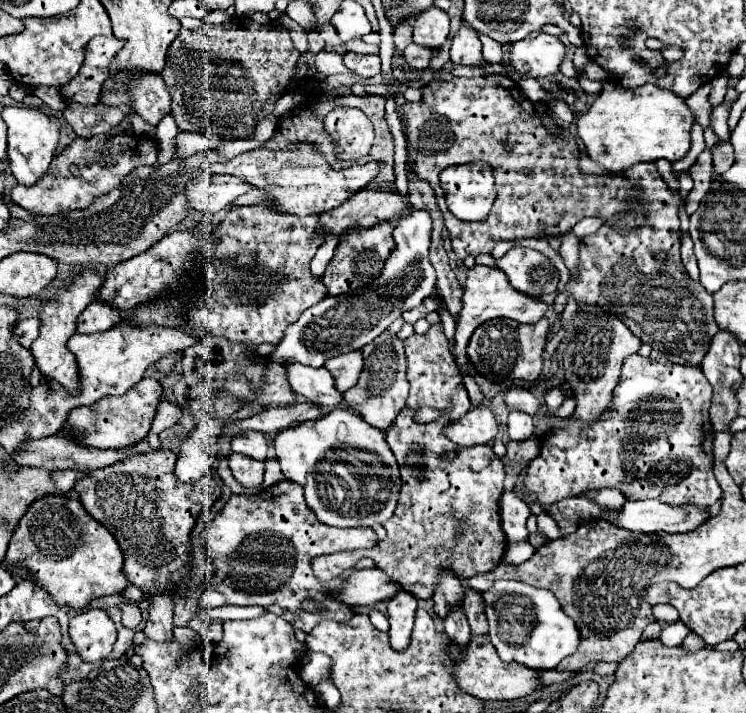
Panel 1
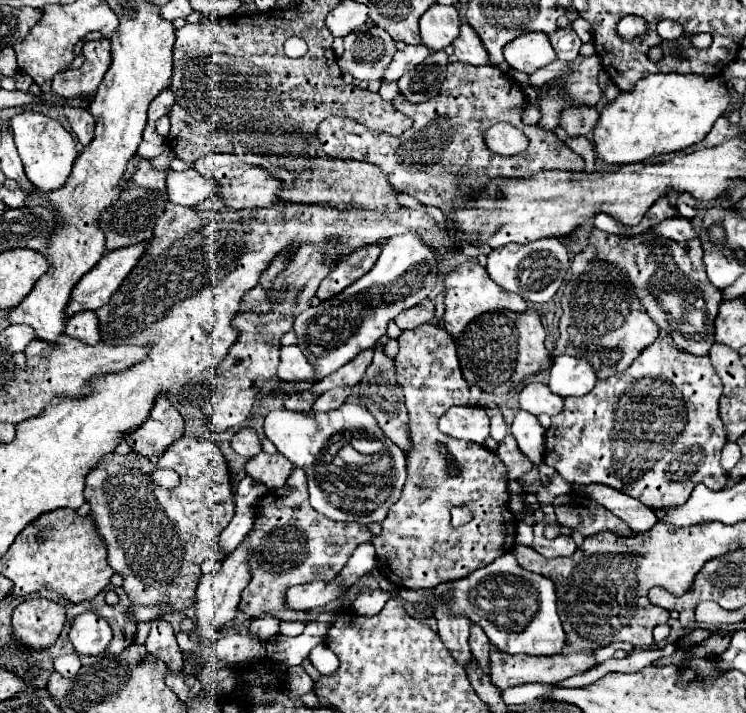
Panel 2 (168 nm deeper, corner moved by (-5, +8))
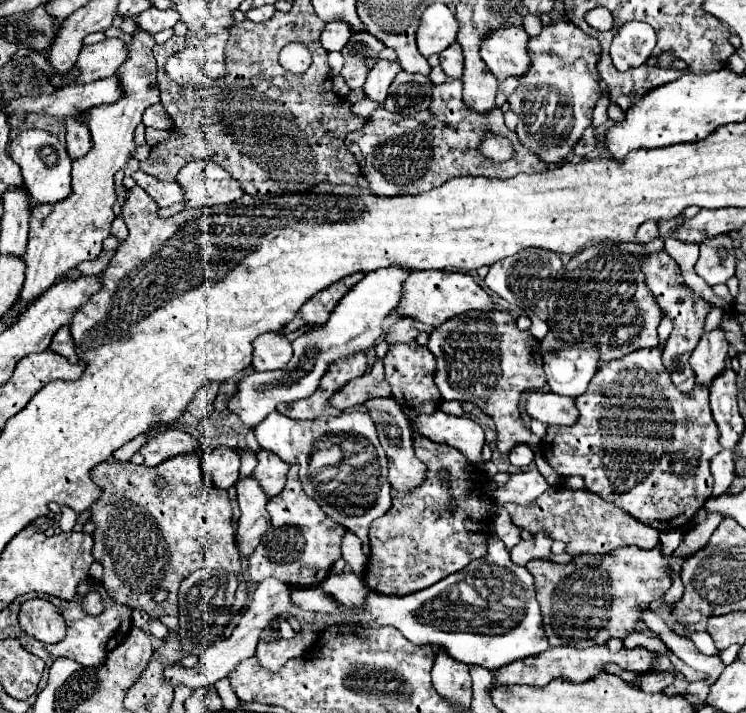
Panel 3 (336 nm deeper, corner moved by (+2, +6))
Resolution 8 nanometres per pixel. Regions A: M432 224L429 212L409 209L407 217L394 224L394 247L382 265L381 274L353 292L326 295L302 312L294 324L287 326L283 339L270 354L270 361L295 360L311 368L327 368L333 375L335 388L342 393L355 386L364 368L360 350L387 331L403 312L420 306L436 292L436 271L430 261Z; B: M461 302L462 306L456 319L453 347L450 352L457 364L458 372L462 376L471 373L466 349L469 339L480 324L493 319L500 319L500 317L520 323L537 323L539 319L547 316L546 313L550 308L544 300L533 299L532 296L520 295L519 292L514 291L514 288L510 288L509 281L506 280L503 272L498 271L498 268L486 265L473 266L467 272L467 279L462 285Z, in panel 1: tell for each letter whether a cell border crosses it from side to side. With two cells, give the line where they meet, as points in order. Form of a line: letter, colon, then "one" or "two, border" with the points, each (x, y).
A: two, border (359, 350), (348, 351), (330, 358), (324, 366)
B: one

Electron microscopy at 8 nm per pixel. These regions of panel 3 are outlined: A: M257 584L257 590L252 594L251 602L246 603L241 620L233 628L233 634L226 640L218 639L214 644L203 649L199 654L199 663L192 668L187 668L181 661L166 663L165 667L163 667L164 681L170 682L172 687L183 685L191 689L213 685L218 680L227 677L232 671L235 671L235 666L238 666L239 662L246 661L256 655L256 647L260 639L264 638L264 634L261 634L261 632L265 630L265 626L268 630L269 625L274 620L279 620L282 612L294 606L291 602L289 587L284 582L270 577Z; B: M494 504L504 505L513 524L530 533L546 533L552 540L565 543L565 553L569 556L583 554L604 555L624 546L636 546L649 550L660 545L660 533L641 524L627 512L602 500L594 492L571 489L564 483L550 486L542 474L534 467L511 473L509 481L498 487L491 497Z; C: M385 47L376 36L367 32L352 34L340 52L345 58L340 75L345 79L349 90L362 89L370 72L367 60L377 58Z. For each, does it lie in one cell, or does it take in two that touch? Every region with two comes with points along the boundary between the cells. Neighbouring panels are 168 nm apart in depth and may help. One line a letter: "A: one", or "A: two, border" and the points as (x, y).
A: one
B: two, border (549, 487), (529, 505), (508, 503), (505, 506)
C: one

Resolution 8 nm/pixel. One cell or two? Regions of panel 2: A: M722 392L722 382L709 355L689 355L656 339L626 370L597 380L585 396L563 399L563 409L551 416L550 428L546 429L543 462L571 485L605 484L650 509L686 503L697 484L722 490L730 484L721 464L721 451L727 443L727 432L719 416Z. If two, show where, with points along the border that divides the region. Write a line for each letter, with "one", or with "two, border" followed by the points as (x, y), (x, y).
A: one

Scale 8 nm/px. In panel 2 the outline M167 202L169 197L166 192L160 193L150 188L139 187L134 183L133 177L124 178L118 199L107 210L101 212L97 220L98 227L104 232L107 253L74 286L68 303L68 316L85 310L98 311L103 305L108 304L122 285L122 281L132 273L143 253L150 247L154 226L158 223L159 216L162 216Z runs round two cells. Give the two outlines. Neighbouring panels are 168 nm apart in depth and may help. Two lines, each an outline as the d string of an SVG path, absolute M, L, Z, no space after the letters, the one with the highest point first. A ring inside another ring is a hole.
M133 177L124 178L118 199L107 210L101 212L97 220L98 227L104 232L107 251L151 241L154 226L158 223L159 216L162 216L167 202L169 202L169 197L166 192L160 193L150 188L139 187L134 183Z
M145 241L133 244L133 246L128 246L127 248L107 251L104 257L100 259L100 262L90 272L82 276L82 279L74 286L70 302L68 303L68 316L85 310L98 311L103 305L108 304L110 298L122 285L122 281L126 280L128 275L134 270L135 265L141 260L143 253L146 253L150 243L151 241Z

